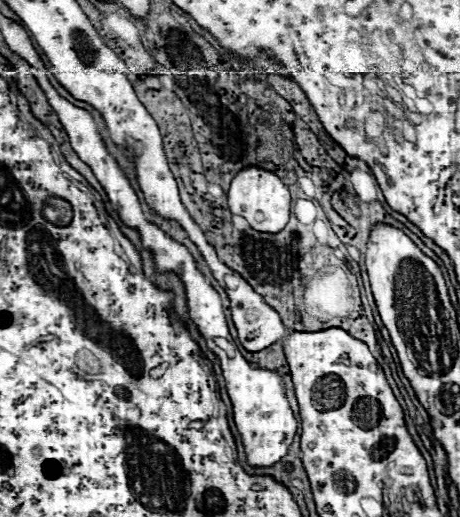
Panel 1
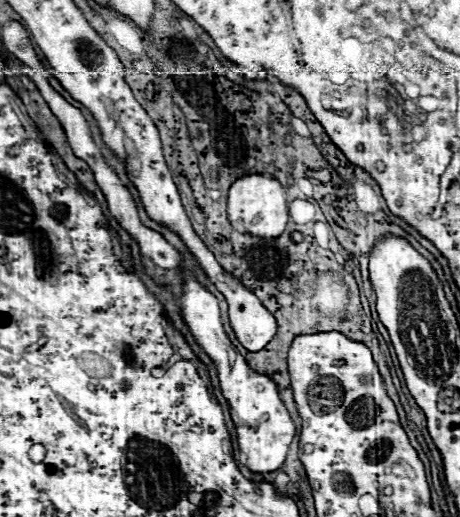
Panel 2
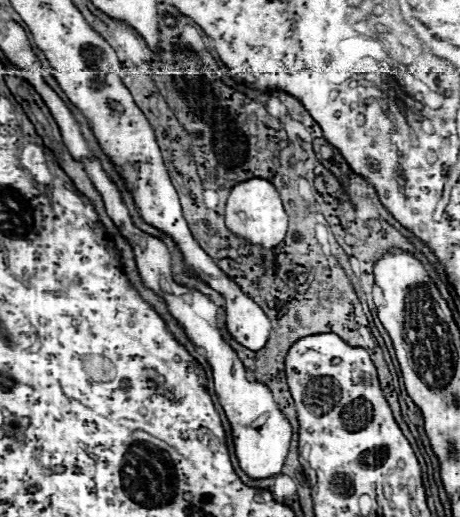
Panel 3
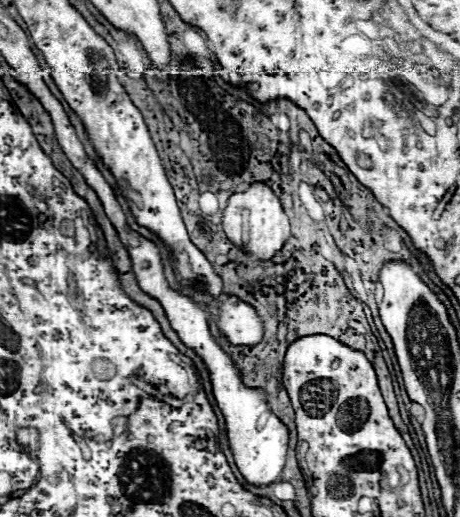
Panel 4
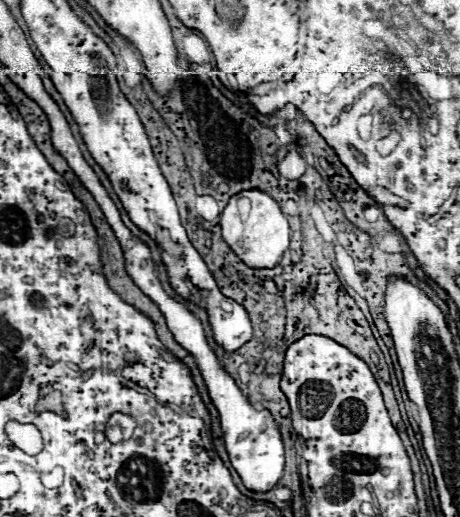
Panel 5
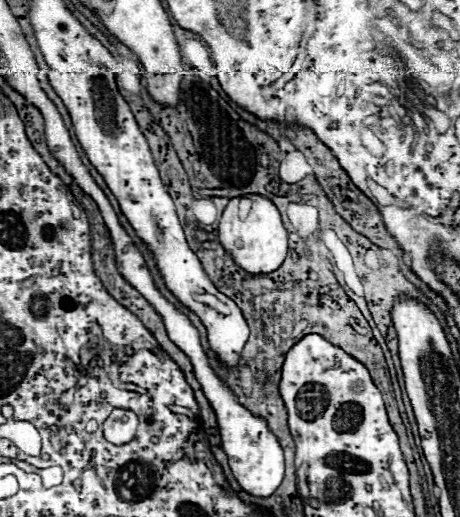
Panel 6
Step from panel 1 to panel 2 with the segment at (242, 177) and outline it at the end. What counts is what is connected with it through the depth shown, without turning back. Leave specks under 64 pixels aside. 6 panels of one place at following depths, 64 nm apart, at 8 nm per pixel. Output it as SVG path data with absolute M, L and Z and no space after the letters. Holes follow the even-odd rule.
M246 174L238 178L230 186L228 194L228 218L230 222L242 218L246 230L254 236L262 238L276 238L284 232L288 222L288 206L286 206L286 192L282 184L270 174Z

